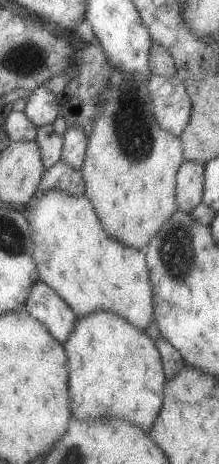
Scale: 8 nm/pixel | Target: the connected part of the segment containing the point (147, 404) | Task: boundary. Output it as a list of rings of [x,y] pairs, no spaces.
[[[100,310],[75,321],[63,348],[68,360],[68,397],[74,418],[93,420],[114,416],[150,433],[163,403],[163,385],[167,377],[163,373],[159,351],[145,330],[138,329],[114,312]]]

